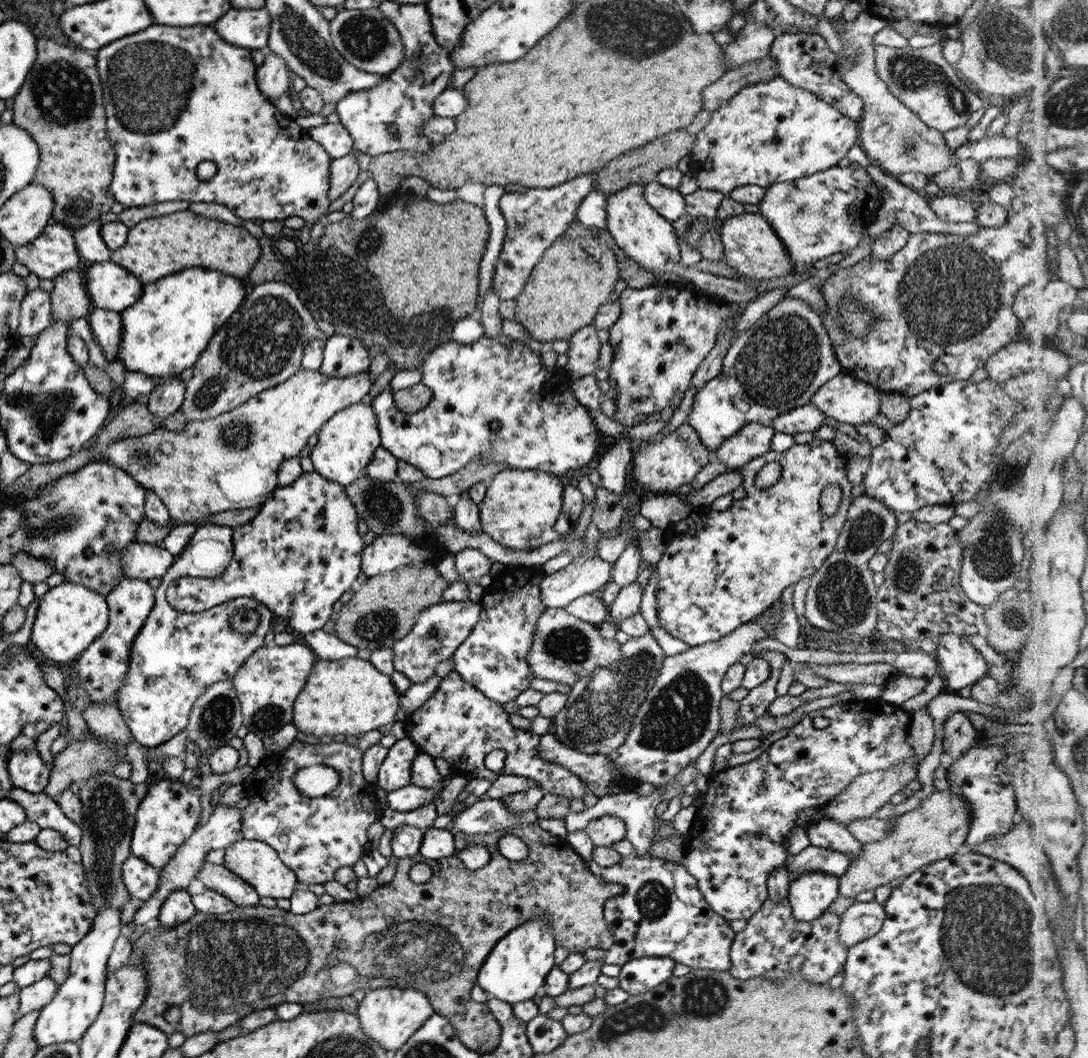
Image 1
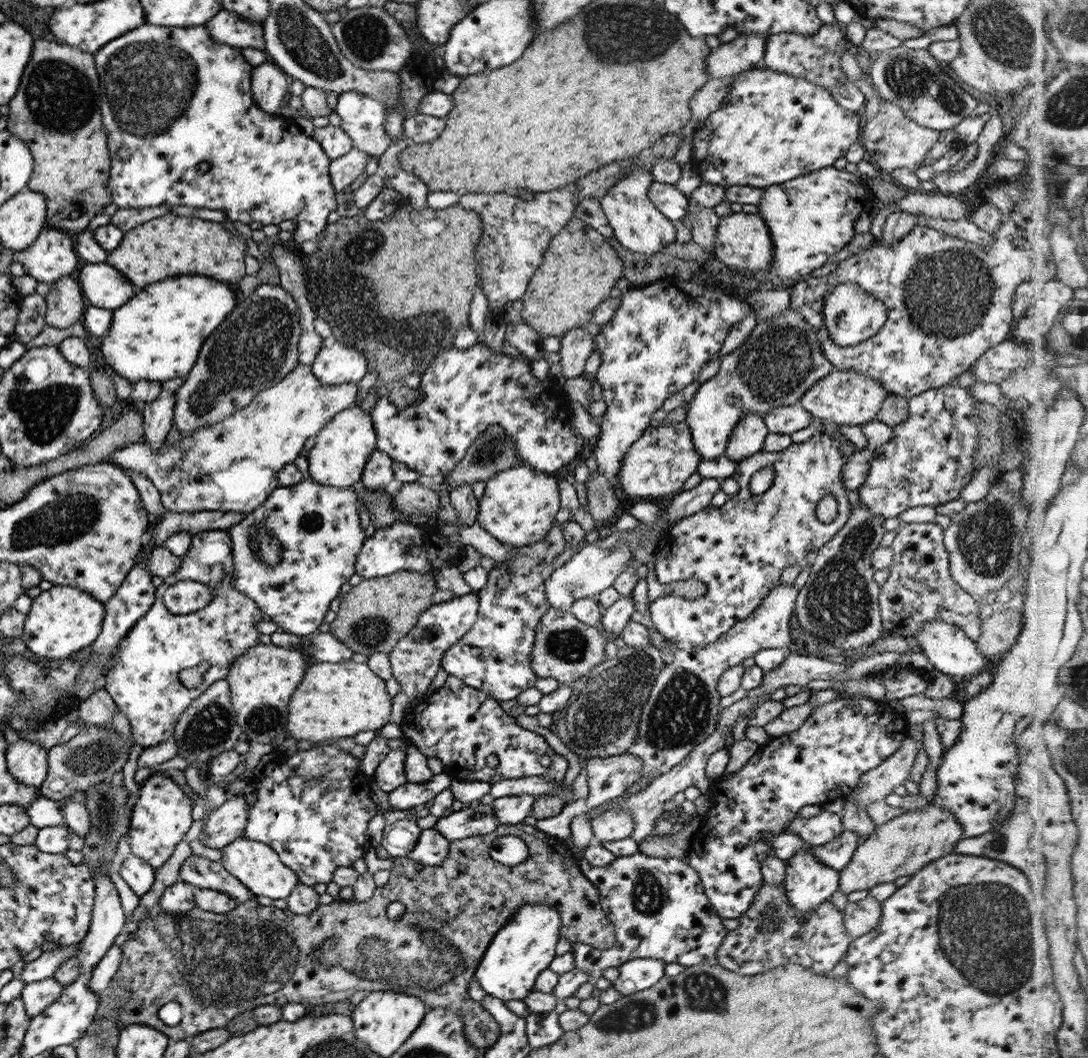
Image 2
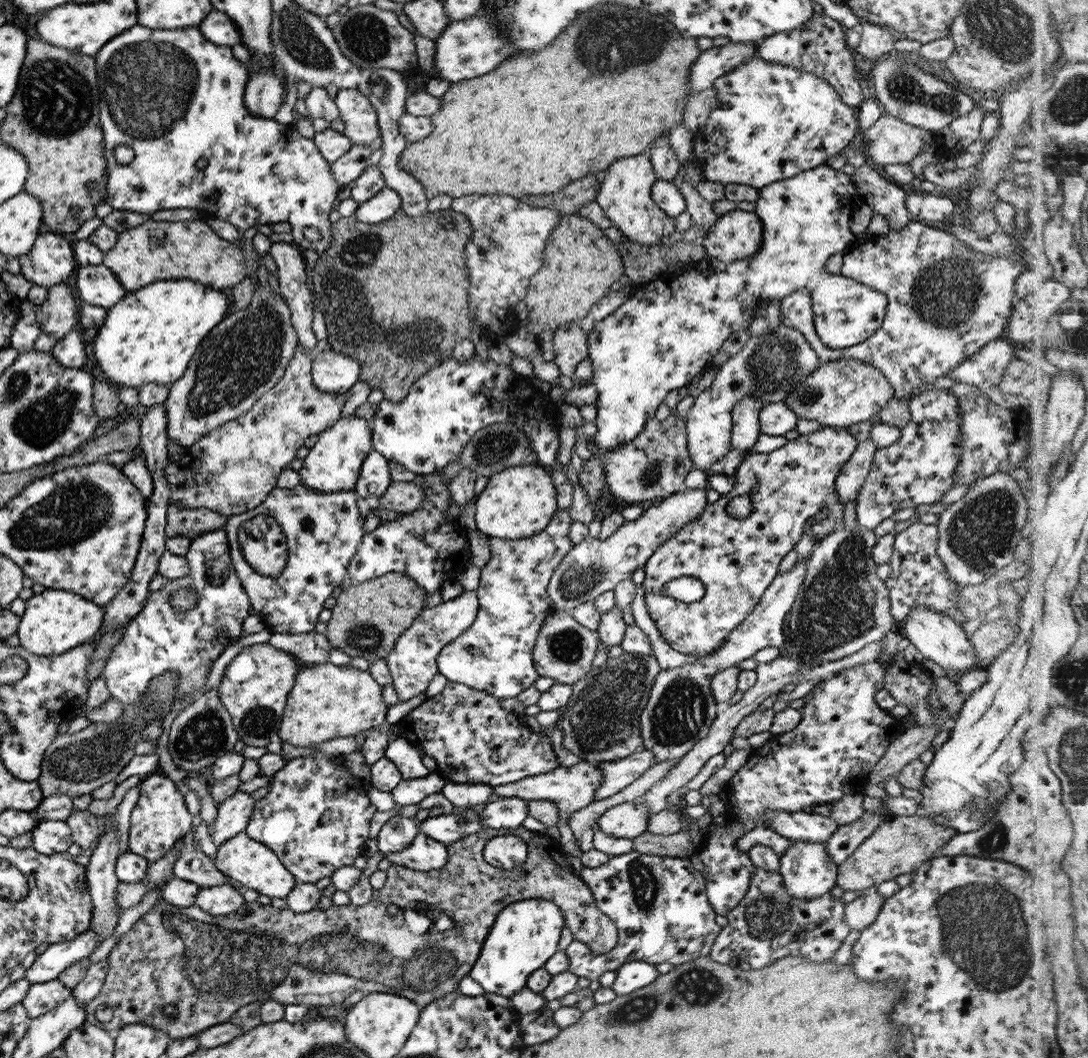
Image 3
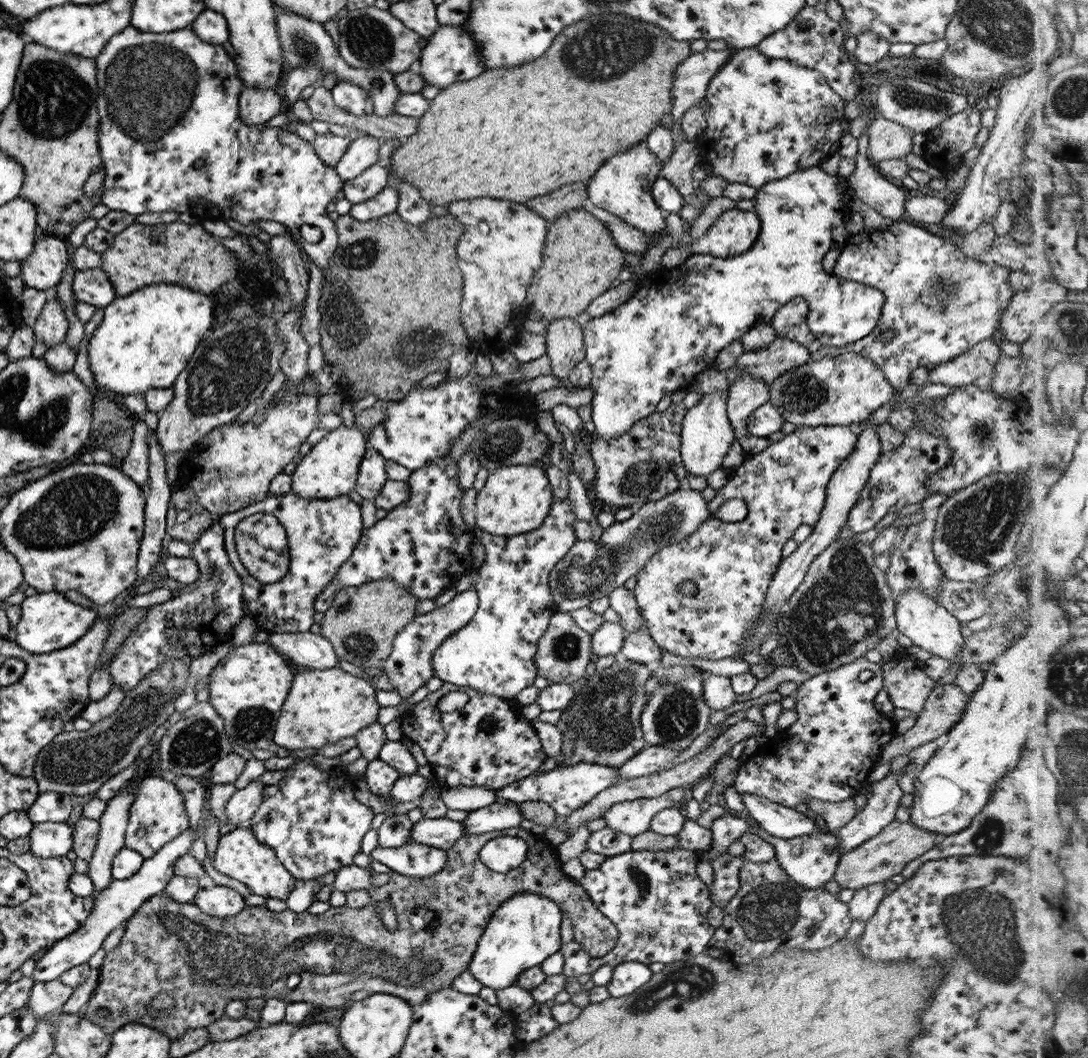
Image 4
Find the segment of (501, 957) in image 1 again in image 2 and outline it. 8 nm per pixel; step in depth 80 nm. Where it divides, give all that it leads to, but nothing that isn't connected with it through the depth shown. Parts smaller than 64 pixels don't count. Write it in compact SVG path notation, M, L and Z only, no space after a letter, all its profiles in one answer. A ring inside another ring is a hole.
M525 904L517 908L516 915L492 936L472 978L479 983L486 995L502 1001L521 1000L533 991L533 981L537 974L547 969L553 960L559 927L559 914L545 904Z

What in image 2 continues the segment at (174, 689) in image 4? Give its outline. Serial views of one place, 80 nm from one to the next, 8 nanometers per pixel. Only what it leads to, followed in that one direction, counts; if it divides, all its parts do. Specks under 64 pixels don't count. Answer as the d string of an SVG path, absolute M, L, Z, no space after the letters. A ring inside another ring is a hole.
M82 725L79 732L66 740L64 744L57 743L46 750L47 776L37 788L39 794L51 800L60 801L61 799L70 798L73 792L77 792L77 790L84 793L96 784L110 781L113 774L122 770L127 762L128 753L128 744L125 743L117 730Z

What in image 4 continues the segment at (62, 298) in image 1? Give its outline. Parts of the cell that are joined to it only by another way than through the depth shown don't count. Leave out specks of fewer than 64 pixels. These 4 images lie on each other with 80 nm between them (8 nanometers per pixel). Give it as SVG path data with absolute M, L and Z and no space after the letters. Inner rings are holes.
M55 288L45 291L46 301L40 310L37 320L30 326L34 342L43 342L46 348L51 348L64 342L68 322L63 315L63 307L55 300Z

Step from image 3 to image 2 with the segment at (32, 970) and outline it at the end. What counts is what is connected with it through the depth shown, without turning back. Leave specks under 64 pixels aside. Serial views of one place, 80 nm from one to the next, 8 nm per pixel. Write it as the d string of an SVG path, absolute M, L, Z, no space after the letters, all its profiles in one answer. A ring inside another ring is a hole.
M59 945L52 950L44 951L35 960L24 964L19 980L27 984L52 977L55 970L68 958L76 956L77 951L77 945Z

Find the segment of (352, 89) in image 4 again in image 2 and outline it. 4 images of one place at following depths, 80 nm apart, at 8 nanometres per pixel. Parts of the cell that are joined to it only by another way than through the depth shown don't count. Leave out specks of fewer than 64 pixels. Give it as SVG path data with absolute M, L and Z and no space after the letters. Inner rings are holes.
M355 91L338 94L334 112L341 119L340 127L351 139L352 148L378 158L392 143L384 131L386 106Z

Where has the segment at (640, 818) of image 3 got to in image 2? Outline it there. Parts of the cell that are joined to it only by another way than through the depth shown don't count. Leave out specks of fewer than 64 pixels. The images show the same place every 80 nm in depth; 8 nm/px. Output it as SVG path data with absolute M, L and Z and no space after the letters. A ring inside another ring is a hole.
M607 809L590 820L593 842L623 839L633 832L632 814L625 809Z

